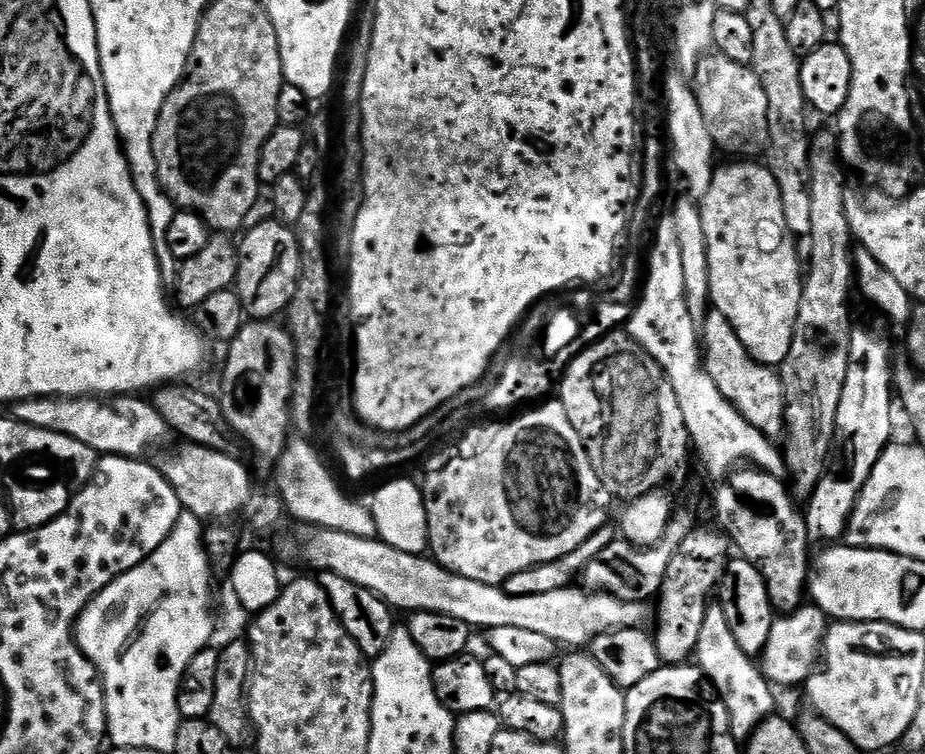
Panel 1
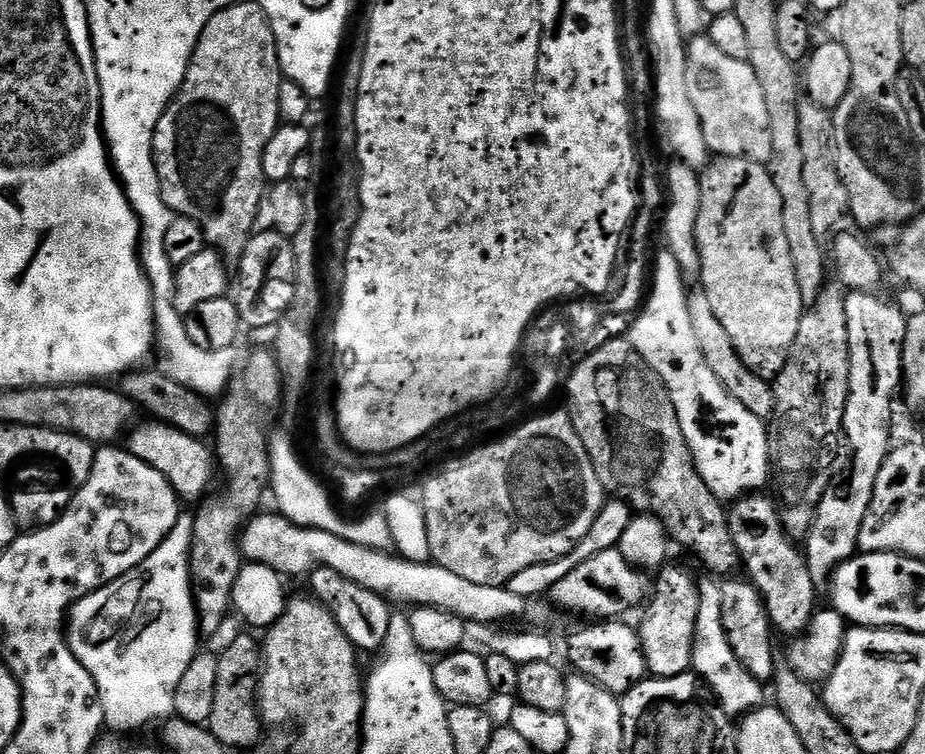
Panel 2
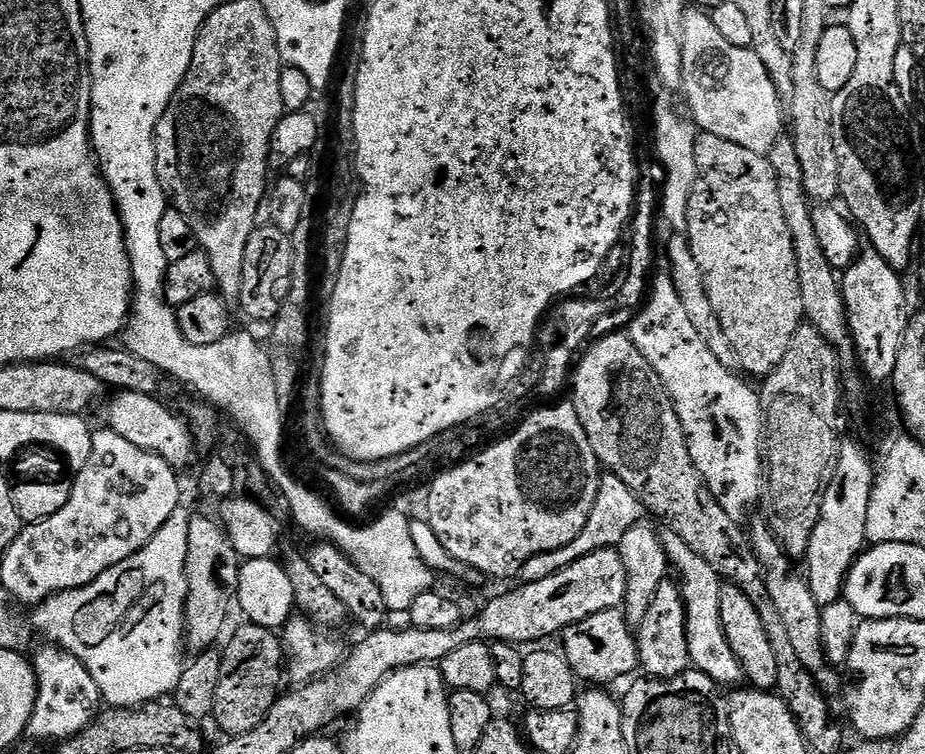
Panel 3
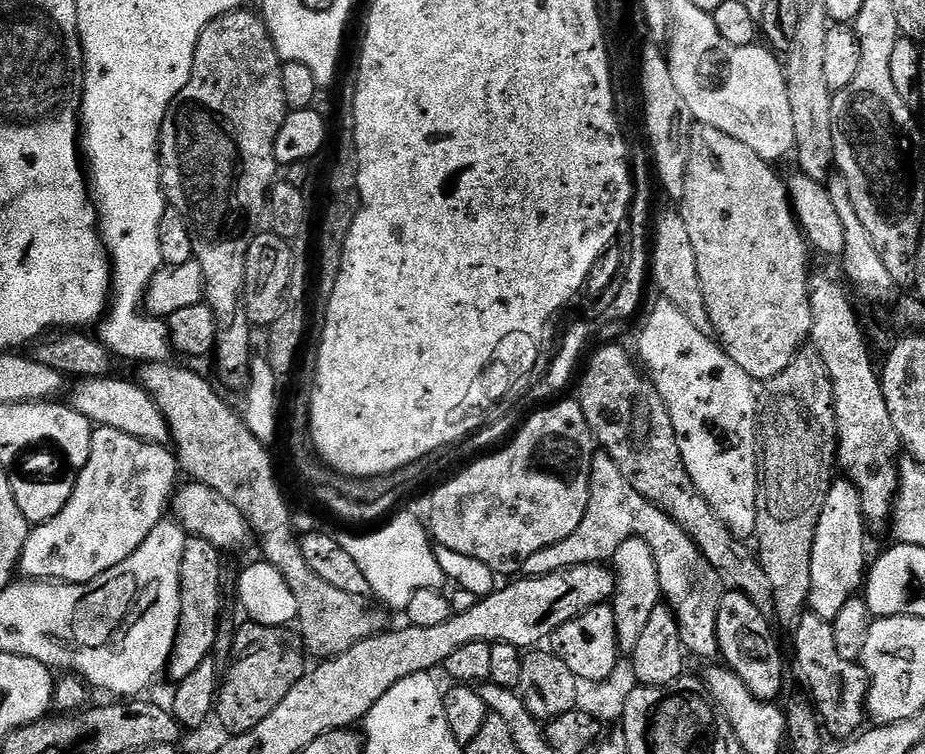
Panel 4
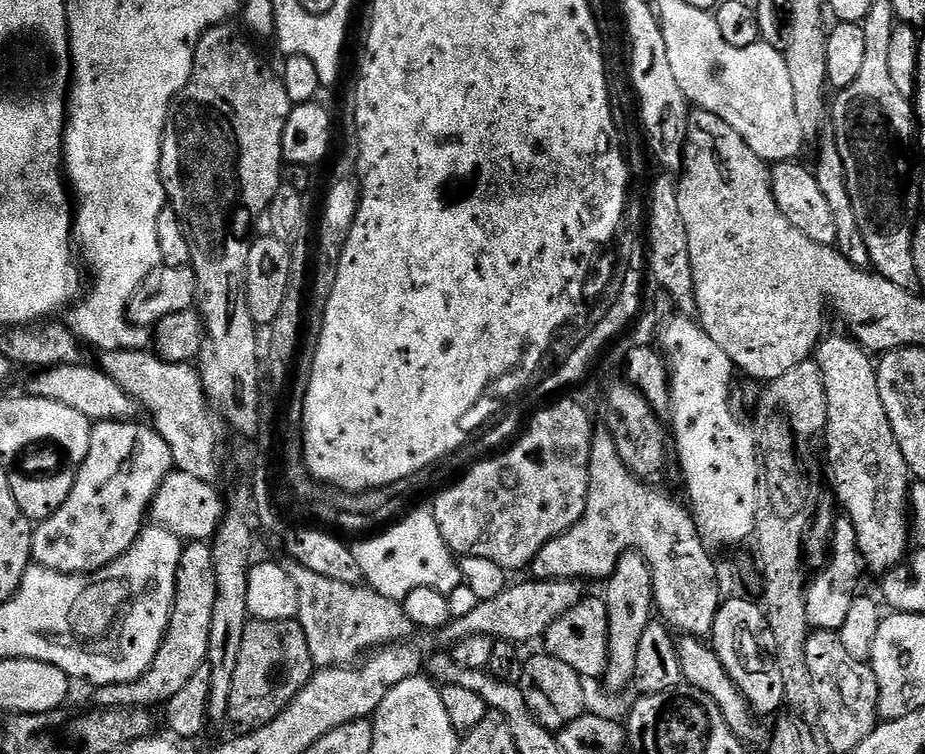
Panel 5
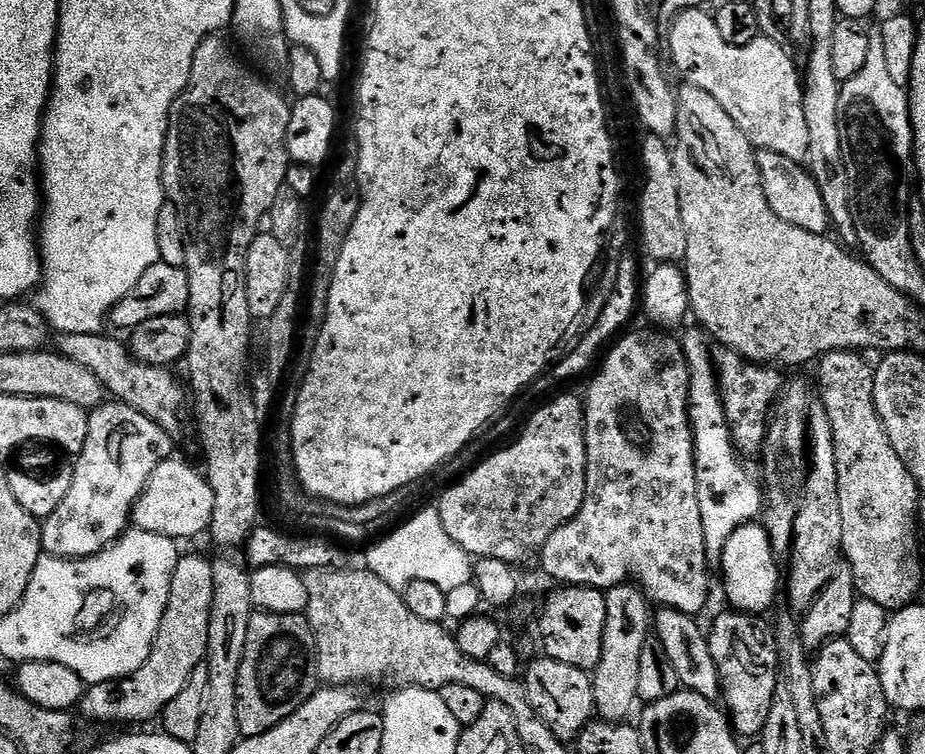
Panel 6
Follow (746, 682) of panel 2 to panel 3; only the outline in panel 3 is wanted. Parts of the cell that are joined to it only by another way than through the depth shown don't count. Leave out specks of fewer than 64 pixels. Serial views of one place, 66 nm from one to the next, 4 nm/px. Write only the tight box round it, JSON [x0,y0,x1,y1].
[659,530,744,686]

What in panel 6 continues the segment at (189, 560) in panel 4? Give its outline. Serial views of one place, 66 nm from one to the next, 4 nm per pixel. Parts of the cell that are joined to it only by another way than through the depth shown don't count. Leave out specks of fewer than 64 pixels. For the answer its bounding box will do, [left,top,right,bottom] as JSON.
[78,555,214,724]

